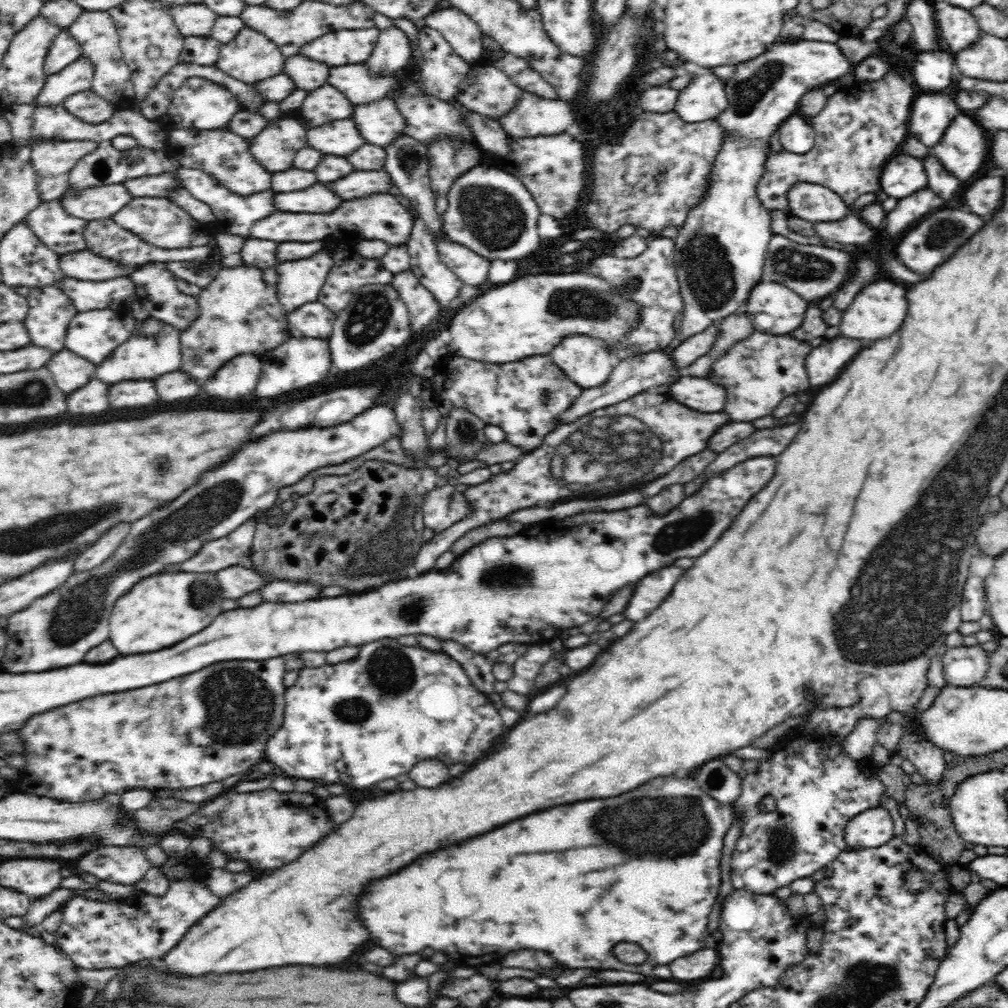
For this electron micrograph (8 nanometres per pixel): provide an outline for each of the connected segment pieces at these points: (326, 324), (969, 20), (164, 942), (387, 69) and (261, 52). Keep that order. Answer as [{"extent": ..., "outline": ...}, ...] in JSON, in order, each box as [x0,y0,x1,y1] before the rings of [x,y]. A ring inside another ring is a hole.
[{"extent":[286,301,336,339],"outline":[[[320,301],[307,302],[286,316],[290,336],[326,339],[332,334],[336,313]]]},{"extent":[934,2,982,55],"outline":[[[938,2],[934,6],[934,12],[940,40],[952,55],[978,42],[982,32],[968,10]]]},{"extent":[54,880,220,970],"outline":[[[170,880],[168,891],[162,896],[151,895],[139,891],[133,899],[117,899],[110,902],[90,900],[75,895],[61,907],[62,922],[54,933],[57,936],[57,946],[60,947],[70,960],[79,968],[86,970],[102,970],[102,968],[120,968],[132,965],[138,960],[164,958],[181,940],[184,934],[198,920],[202,920],[210,911],[214,910],[220,902],[220,897],[214,895],[210,889],[194,880]]]},{"extent":[365,25,412,76],"outline":[[[395,25],[379,33],[372,54],[365,60],[368,70],[376,76],[394,74],[408,66],[412,54],[409,38]]]},{"extent":[216,26,286,82],"outline":[[[244,26],[238,38],[222,46],[216,66],[236,80],[258,82],[282,73],[286,59],[264,34]]]}]

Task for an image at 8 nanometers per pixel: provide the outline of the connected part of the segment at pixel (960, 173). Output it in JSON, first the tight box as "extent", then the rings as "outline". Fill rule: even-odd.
{"extent":[932,114,988,180],"outline":[[[960,114],[942,136],[942,142],[932,146],[932,152],[958,180],[968,180],[980,170],[988,152],[988,140],[972,118]]]}

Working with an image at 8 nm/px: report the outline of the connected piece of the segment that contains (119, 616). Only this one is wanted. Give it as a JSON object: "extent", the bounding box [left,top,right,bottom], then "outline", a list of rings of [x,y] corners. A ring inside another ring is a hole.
{"extent":[110,572,225,654],"outline":[[[172,572],[172,574],[158,574],[138,582],[128,594],[124,594],[110,616],[110,640],[118,648],[120,654],[144,654],[162,650],[182,642],[184,638],[204,630],[220,612],[225,598],[220,590],[217,575],[211,572]]]}

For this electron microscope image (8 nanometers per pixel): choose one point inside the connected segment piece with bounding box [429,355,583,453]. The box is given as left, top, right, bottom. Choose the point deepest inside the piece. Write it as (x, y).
(524, 398)

